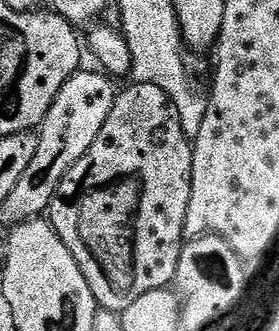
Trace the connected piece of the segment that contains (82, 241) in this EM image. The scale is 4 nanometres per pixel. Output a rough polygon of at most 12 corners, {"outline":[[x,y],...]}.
{"outline":[[115,94],[48,218],[99,308],[173,284],[192,141]]}

